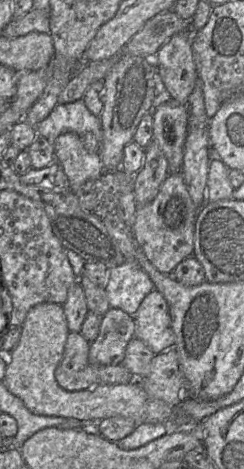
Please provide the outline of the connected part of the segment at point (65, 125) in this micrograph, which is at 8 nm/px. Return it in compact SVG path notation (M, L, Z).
M83 99L67 104L58 103L36 129L40 137L52 142L66 132L75 133L80 137L91 132L99 142L99 149L103 142L100 118L88 110Z

